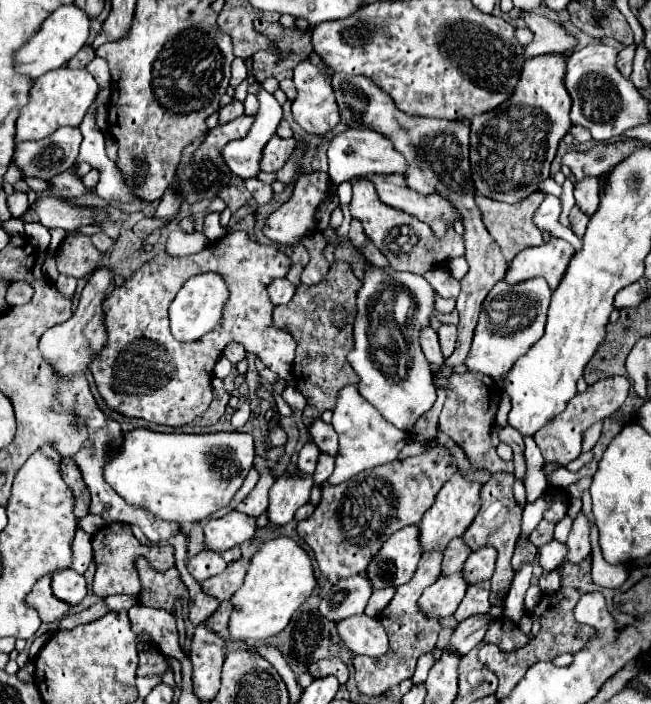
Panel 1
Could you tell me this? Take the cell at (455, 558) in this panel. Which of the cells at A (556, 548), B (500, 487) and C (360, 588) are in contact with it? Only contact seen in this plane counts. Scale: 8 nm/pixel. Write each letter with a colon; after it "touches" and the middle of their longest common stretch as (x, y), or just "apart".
A: apart
B: touches (466, 544)
C: apart

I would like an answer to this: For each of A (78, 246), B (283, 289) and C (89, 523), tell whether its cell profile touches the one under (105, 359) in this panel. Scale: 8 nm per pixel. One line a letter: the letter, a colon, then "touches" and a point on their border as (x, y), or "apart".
A: apart
B: touches (267, 289)
C: apart

